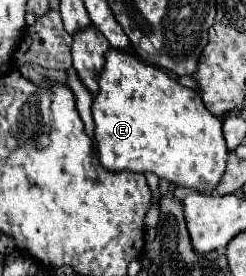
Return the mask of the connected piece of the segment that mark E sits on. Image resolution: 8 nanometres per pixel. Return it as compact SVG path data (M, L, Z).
M117 49L107 51L107 63L99 77L99 95L93 99L93 119L99 161L109 171L149 171L175 187L189 187L203 193L215 191L225 173L227 143L221 131L221 119L205 109L197 91L179 85L163 69L147 65L133 55Z

